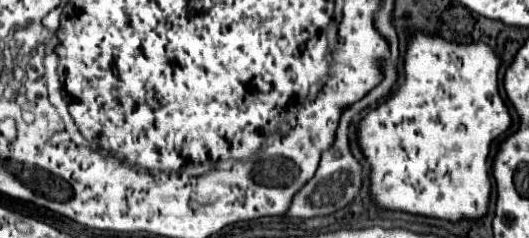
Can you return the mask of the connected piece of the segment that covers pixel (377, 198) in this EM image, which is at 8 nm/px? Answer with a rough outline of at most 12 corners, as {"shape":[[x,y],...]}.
{"shape":[[410,32],[356,130],[378,208],[488,214],[488,44]]}

